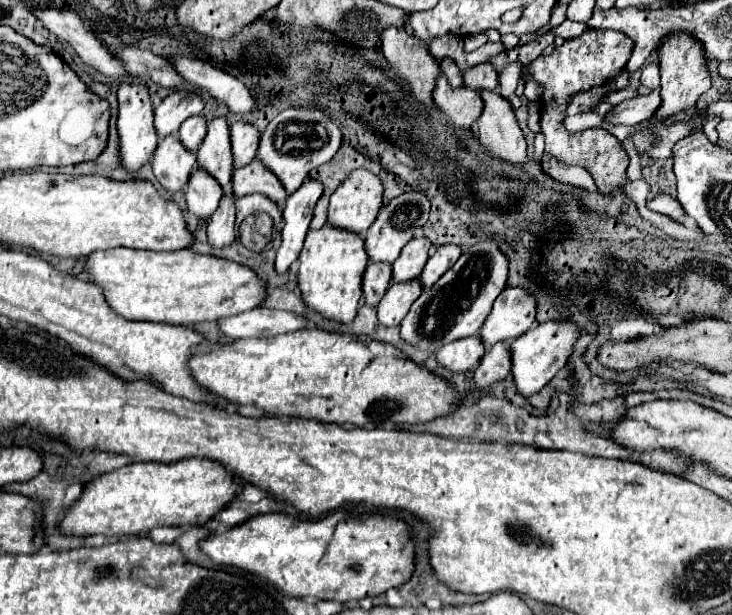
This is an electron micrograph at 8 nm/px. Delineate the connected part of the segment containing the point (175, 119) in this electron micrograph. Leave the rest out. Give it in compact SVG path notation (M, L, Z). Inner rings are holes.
M184 89L172 91L158 107L154 115L154 125L160 137L176 135L180 123L188 119L188 115L198 115L204 109L204 99L196 93L188 93Z

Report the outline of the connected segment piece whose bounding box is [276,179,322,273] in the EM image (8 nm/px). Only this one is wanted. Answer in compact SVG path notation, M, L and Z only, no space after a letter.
M306 179L300 189L296 189L286 199L284 207L284 229L282 229L282 245L276 255L276 271L284 273L290 269L292 261L298 259L304 237L308 233L312 211L316 201L322 197L322 181Z

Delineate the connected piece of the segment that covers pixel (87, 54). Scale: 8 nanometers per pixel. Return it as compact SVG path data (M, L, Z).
M30 5L26 7L50 33L54 33L58 39L68 41L86 65L102 71L108 77L120 81L126 79L128 73L124 67L116 63L116 57L110 51L104 51L104 43L100 43L100 39L96 39L96 35L84 27L78 13L60 9L32 9Z

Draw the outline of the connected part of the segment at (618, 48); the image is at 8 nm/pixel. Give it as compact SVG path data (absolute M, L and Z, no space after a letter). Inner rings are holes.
M588 27L580 37L568 39L568 41L564 41L564 45L556 47L552 51L552 55L548 55L548 57L540 55L536 61L532 61L528 65L530 77L544 87L542 89L540 125L542 125L542 133L546 137L546 151L552 153L562 163L582 165L592 175L592 179L596 181L596 187L602 193L610 193L612 189L622 187L626 191L626 195L630 199L634 199L634 203L644 219L648 219L654 227L662 229L664 233L668 233L674 239L686 239L688 229L682 223L646 209L646 197L648 197L650 187L644 185L644 181L628 181L628 177L626 177L628 155L614 135L610 135L604 129L586 129L580 133L568 133L564 127L566 107L570 103L570 97L580 91L590 91L592 87L606 85L610 79L614 79L626 67L626 63L632 55L632 47L634 47L632 39L620 31Z

